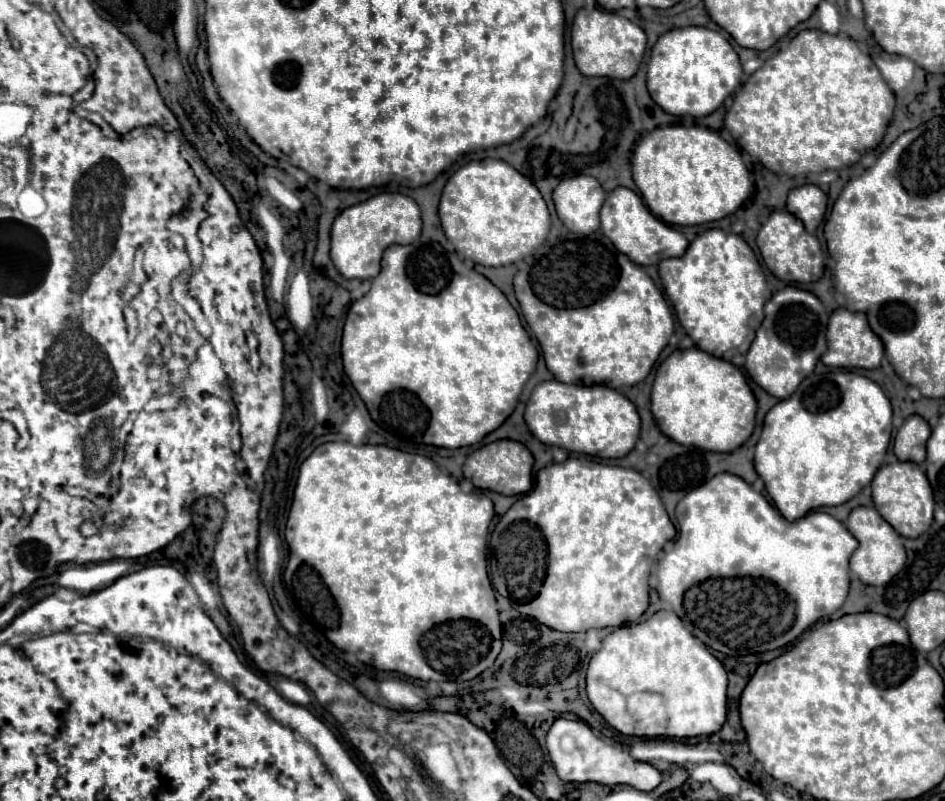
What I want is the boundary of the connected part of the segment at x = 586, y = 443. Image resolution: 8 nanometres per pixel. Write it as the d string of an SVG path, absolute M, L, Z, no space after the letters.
M556 379L542 381L534 387L532 397L526 405L524 413L528 429L546 445L556 445L566 451L594 455L600 459L620 459L626 453L634 449L634 443L640 435L640 417L636 413L636 407L618 391L606 387L606 385L568 385L560 383Z

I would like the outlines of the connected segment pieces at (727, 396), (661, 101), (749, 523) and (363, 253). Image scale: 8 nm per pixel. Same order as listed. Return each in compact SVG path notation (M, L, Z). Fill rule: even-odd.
M696 347L674 351L656 371L650 409L658 429L680 445L714 453L738 449L754 431L756 399L738 367Z
M684 27L664 33L650 53L648 65L648 93L670 115L706 117L714 113L728 95L736 91L742 79L742 65L718 31L706 27Z
M720 473L688 491L676 507L680 535L658 563L658 595L672 605L684 627L710 649L724 655L758 655L792 643L820 617L838 611L848 595L848 559L858 547L850 531L832 515L814 510L798 521L786 521L780 511L744 479Z
M380 193L364 203L344 209L332 223L330 259L346 279L374 279L380 273L380 259L388 245L408 245L422 229L420 207L412 197L400 193Z

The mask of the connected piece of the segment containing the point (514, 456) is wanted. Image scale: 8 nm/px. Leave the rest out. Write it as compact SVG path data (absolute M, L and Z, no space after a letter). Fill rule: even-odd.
M502 439L476 449L466 459L462 471L464 477L472 481L472 485L478 489L490 489L502 495L522 495L532 489L532 465L534 465L534 457L522 443Z

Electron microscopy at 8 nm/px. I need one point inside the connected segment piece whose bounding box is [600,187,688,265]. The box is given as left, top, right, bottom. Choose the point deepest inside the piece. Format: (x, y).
(626, 221)

